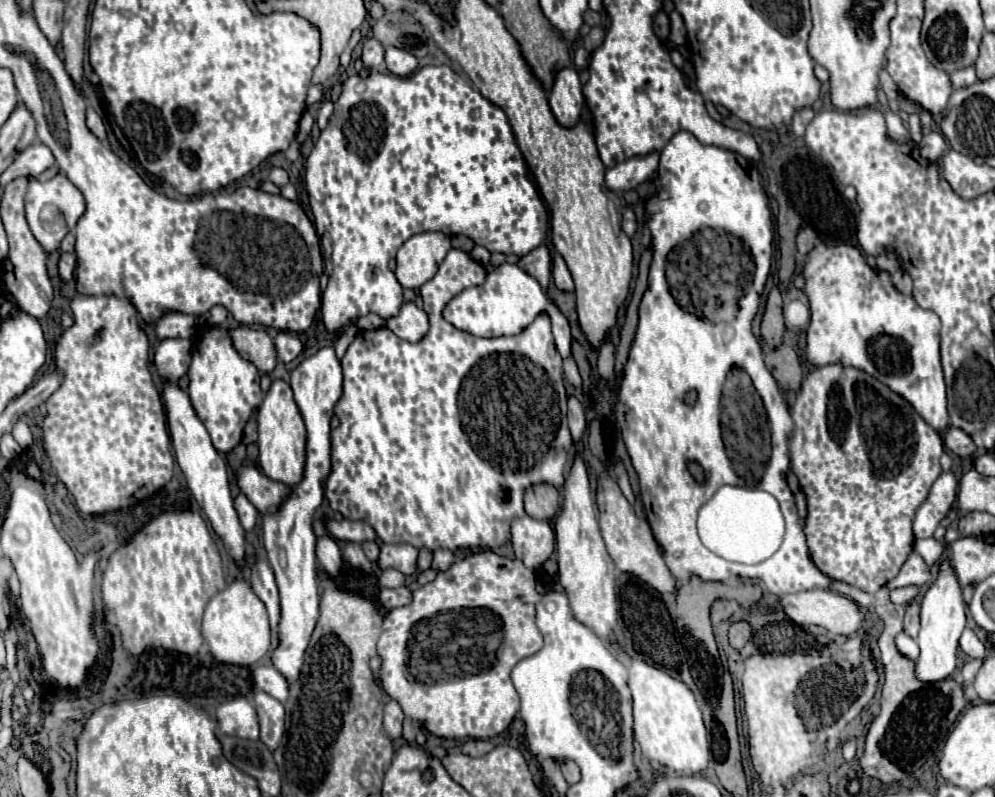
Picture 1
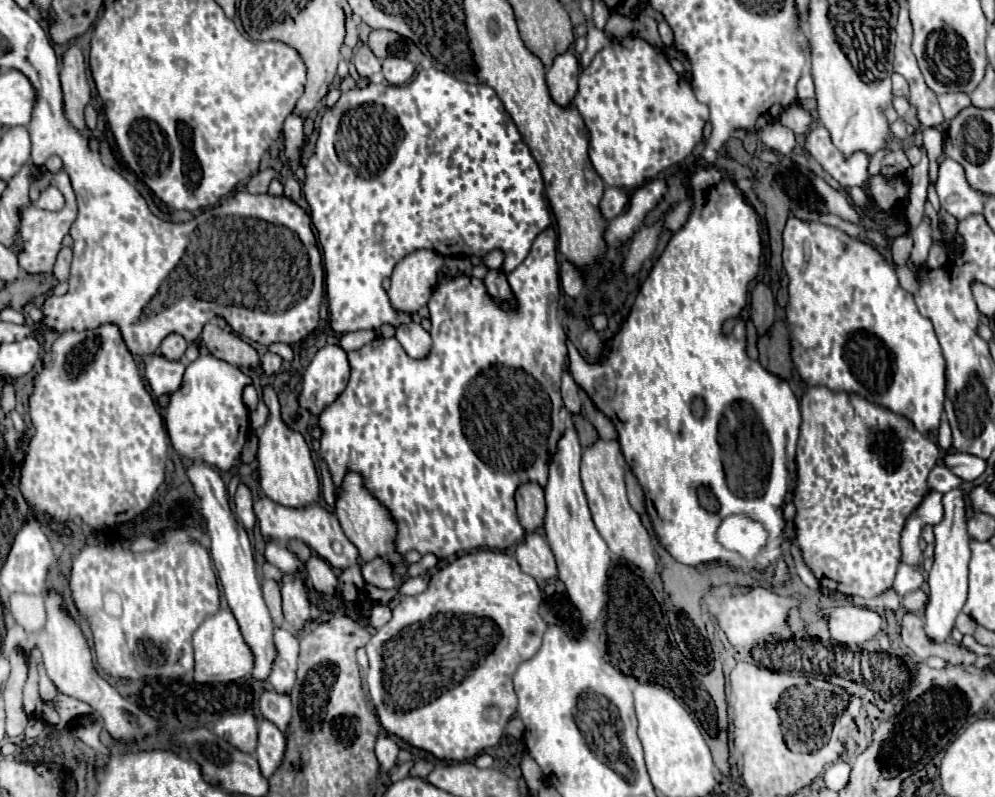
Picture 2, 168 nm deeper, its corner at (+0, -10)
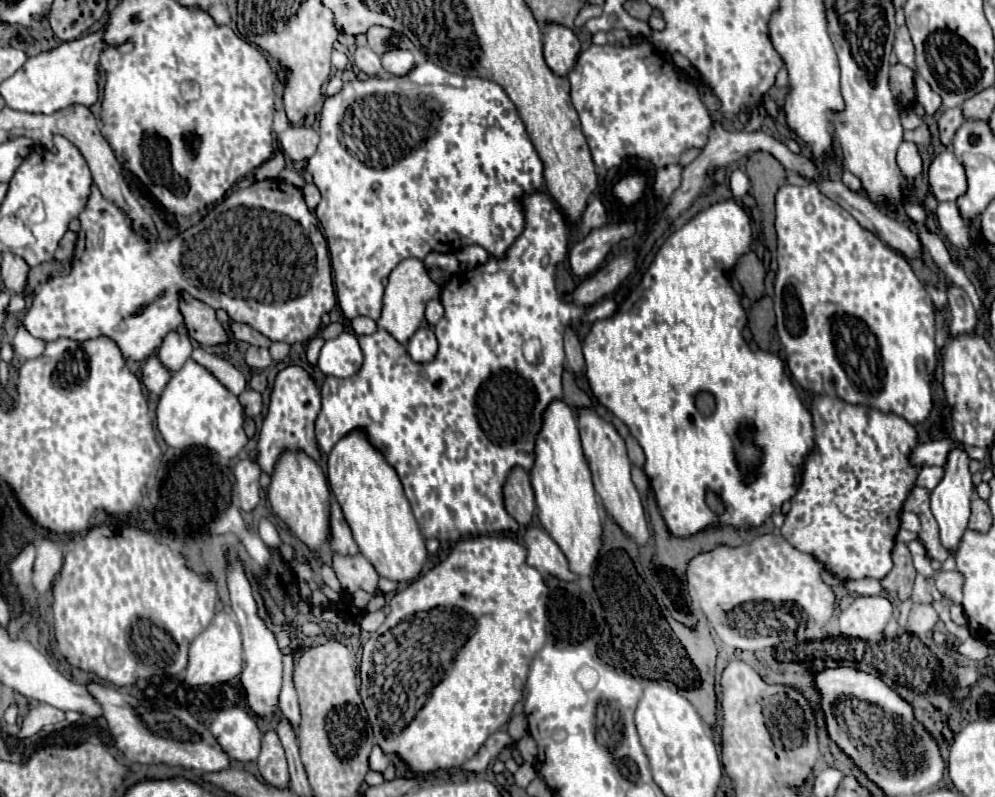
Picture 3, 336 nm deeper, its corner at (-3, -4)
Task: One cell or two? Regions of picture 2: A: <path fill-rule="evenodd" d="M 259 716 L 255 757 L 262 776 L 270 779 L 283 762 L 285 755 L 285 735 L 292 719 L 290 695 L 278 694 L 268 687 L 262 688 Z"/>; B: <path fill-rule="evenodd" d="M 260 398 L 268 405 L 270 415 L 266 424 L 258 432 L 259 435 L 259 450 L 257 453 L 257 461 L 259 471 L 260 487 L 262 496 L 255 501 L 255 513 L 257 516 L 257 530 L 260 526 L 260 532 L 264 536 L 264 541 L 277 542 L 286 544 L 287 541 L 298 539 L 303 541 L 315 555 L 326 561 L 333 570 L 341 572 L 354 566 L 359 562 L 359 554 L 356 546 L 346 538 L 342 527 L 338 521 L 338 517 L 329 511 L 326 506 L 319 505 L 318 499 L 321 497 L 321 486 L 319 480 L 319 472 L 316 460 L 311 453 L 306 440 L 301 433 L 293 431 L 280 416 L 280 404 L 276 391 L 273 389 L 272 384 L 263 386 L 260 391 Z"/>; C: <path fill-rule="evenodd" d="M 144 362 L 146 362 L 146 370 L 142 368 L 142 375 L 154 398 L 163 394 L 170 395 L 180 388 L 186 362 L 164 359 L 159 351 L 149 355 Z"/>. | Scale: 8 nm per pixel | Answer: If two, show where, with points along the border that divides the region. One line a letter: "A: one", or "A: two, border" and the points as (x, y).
A: two, border (260, 718), (271, 721), (285, 734)
B: two, border (262, 496), (267, 496), (276, 503), (288, 507), (298, 508), (309, 503), (316, 503)
C: one

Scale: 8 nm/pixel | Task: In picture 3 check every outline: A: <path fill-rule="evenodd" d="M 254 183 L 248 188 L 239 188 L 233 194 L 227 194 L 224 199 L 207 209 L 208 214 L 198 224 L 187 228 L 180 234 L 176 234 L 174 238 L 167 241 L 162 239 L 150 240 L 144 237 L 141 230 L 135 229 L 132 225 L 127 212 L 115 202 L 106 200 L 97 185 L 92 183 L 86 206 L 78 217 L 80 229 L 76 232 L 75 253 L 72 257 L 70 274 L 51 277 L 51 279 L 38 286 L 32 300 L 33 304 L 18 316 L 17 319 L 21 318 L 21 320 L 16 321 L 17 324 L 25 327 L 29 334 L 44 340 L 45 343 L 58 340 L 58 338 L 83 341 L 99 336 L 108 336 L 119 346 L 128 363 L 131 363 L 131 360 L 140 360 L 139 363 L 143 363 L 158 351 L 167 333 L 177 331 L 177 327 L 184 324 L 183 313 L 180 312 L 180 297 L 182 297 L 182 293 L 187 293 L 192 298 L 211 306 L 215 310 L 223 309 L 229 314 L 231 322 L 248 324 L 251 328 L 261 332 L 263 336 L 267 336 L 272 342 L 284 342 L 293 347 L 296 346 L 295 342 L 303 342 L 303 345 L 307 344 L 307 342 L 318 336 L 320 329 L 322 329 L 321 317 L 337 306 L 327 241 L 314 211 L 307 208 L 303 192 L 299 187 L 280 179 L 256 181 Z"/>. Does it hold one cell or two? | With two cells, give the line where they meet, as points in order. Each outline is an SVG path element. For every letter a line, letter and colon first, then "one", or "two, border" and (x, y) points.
A: one

